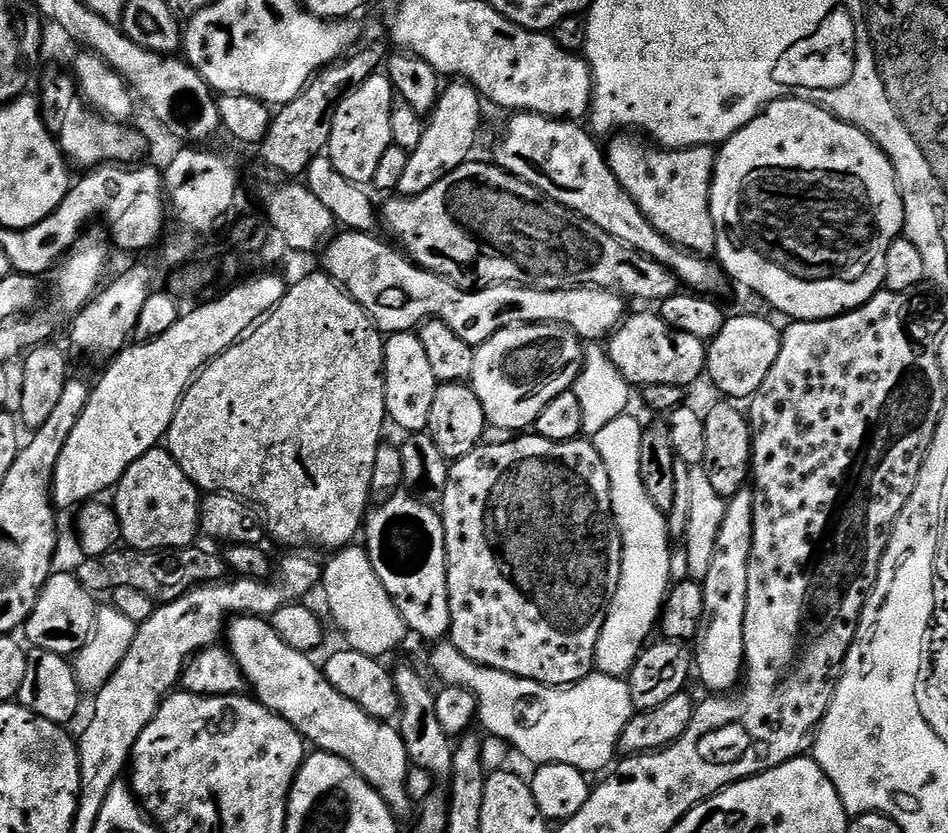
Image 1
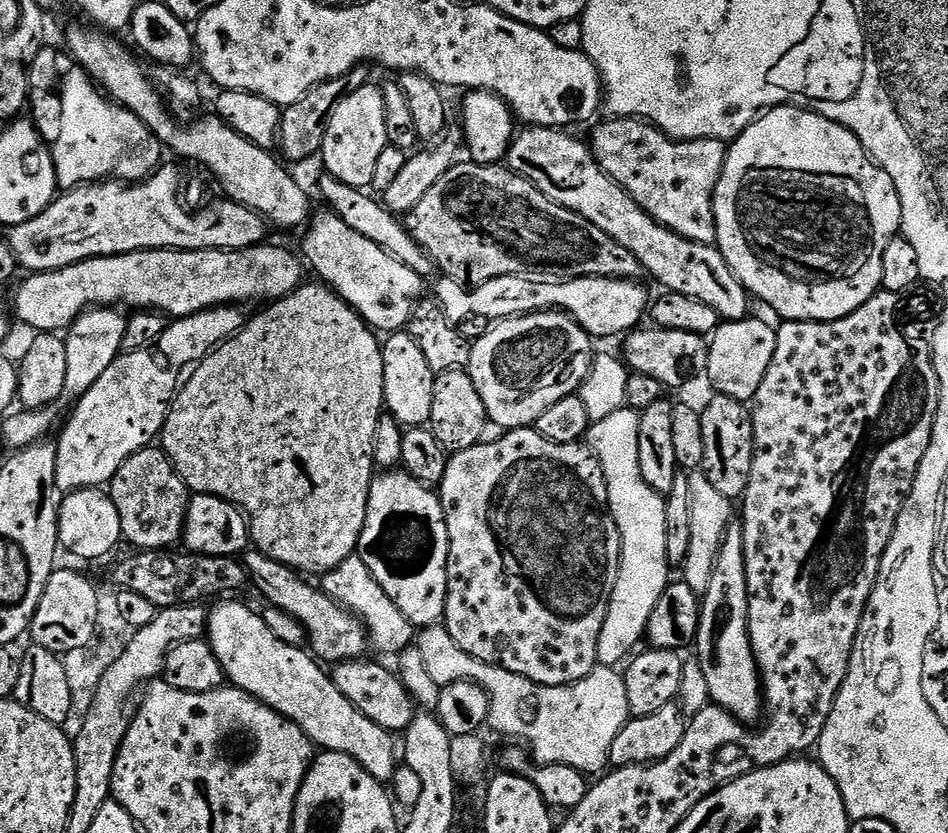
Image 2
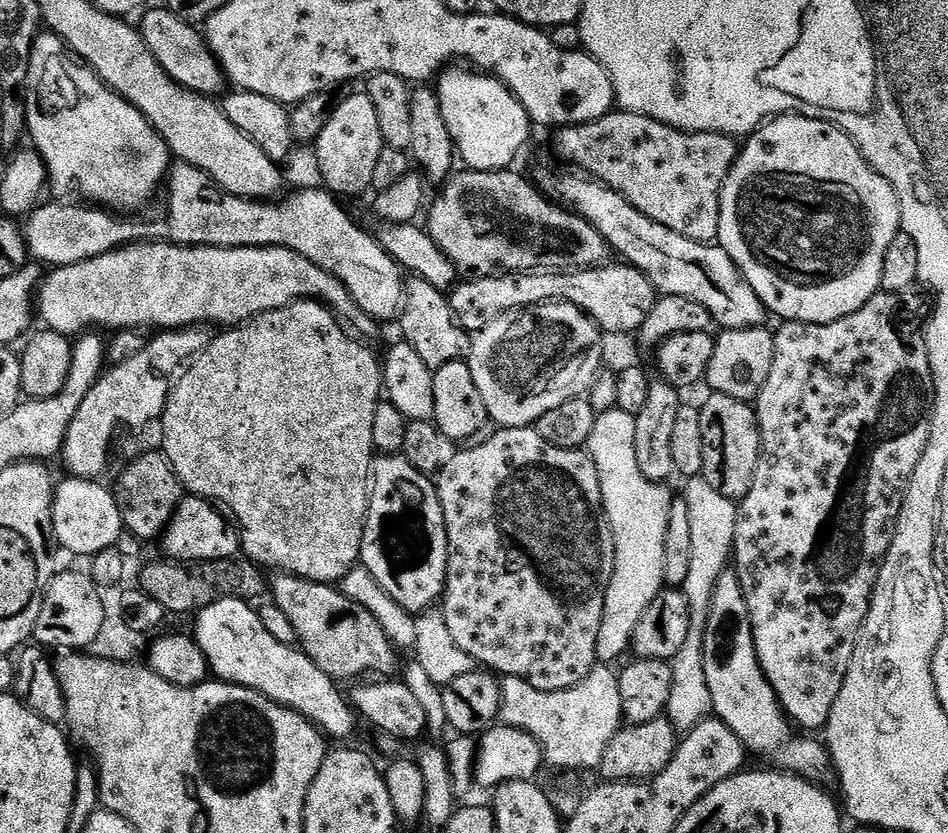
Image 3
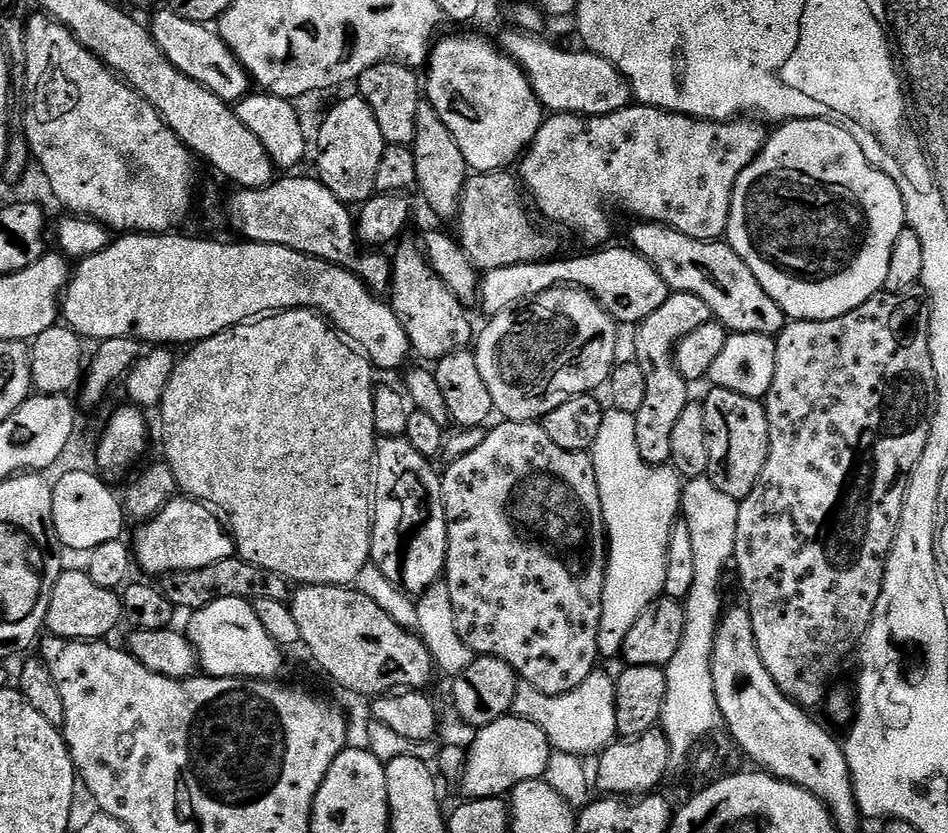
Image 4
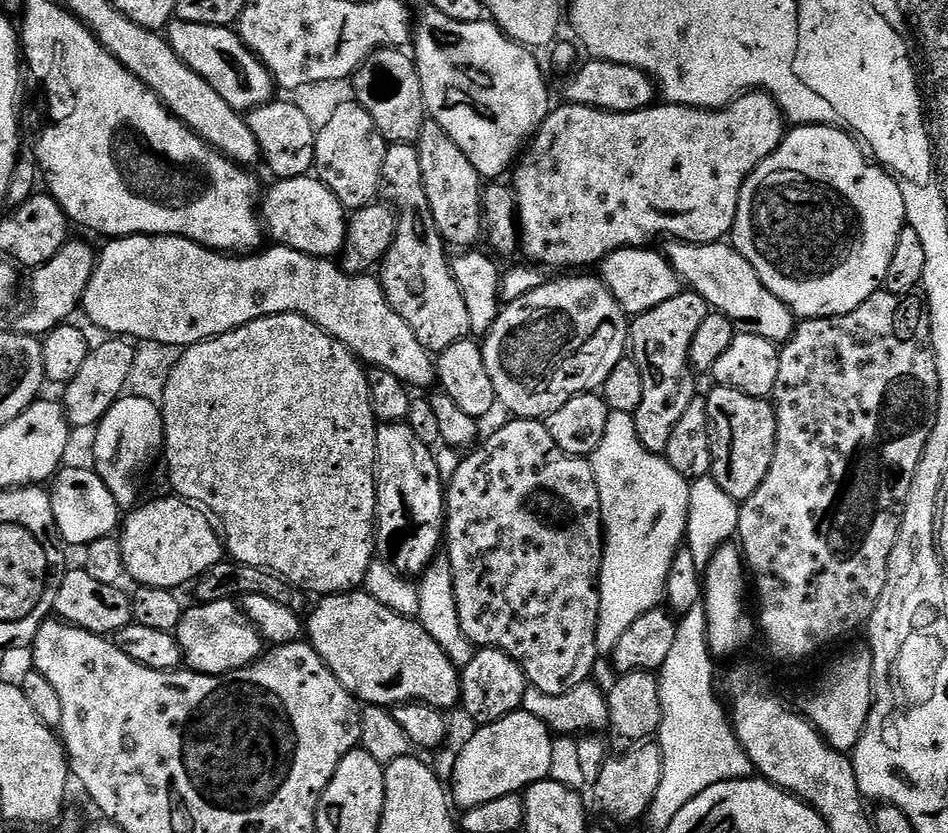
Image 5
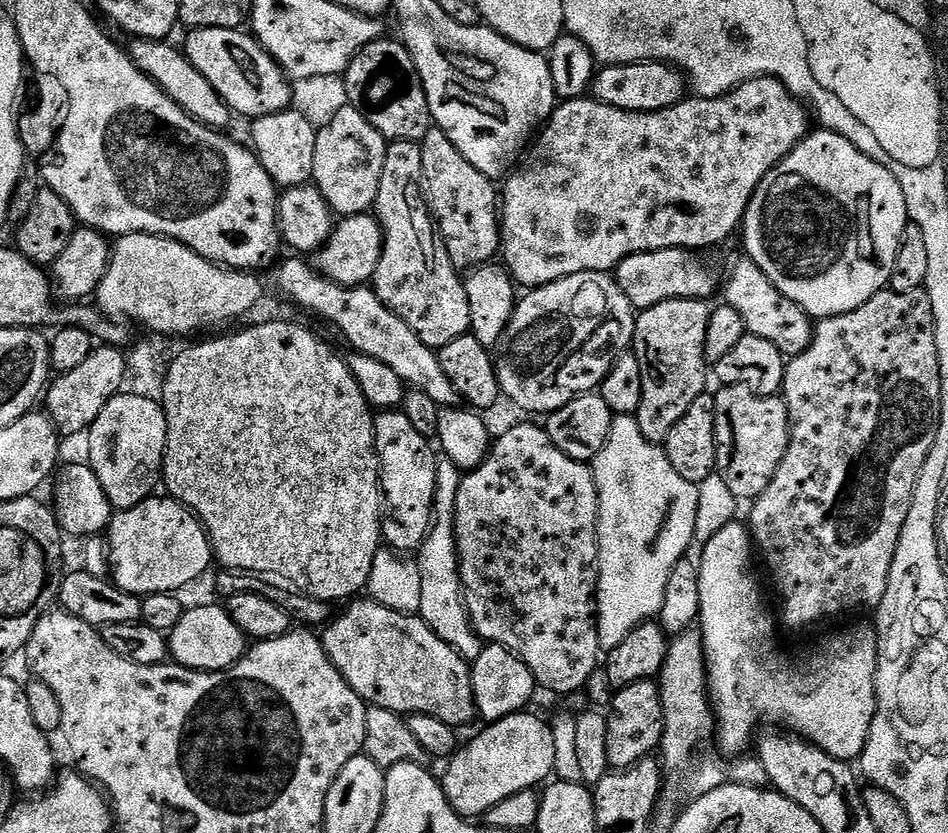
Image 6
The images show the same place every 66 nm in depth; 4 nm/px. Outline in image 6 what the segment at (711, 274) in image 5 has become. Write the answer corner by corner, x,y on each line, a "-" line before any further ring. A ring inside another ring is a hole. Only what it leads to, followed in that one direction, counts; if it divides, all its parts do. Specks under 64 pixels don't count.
741,258
736,260
728,268
728,277
723,277
722,292
724,288
723,303
738,310
744,323
747,335
766,338
766,342
774,342
778,350
786,358
797,356
806,350
806,346
812,341
813,317
798,306
798,302
790,302
786,294
782,294
762,274
762,270
753,260

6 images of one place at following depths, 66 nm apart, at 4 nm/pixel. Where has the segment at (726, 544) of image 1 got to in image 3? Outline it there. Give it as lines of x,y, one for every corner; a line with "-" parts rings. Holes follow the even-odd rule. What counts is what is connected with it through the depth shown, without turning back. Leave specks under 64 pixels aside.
732,570
724,572
715,587
714,602
704,635
704,661
706,686
710,686
715,719
721,720
744,743
751,755
753,752
769,760
772,763
769,765
779,771
801,776
811,784
832,786
837,783
836,768
832,765
827,743
820,741
819,744
817,737
812,734
798,734
792,721
784,715
776,691
760,668
752,633
752,616
742,594
742,582

